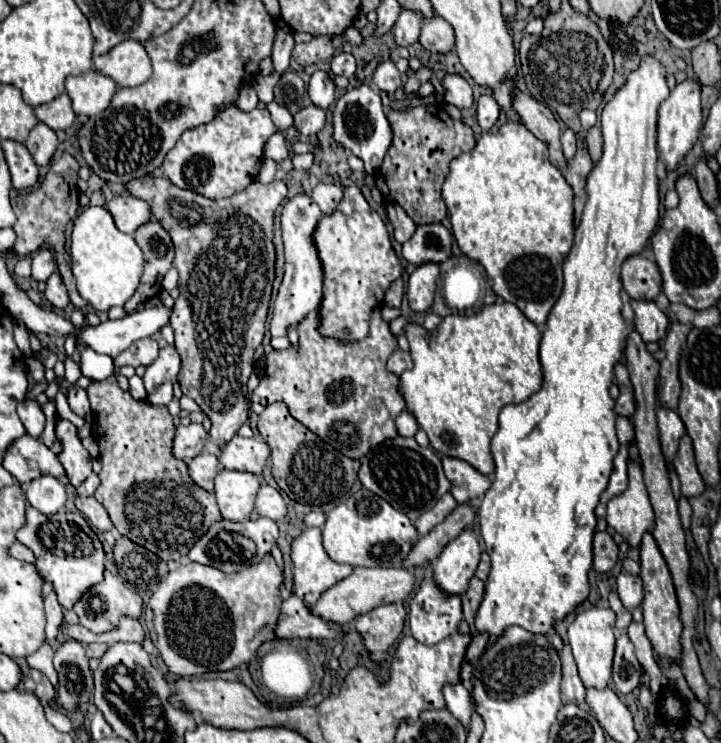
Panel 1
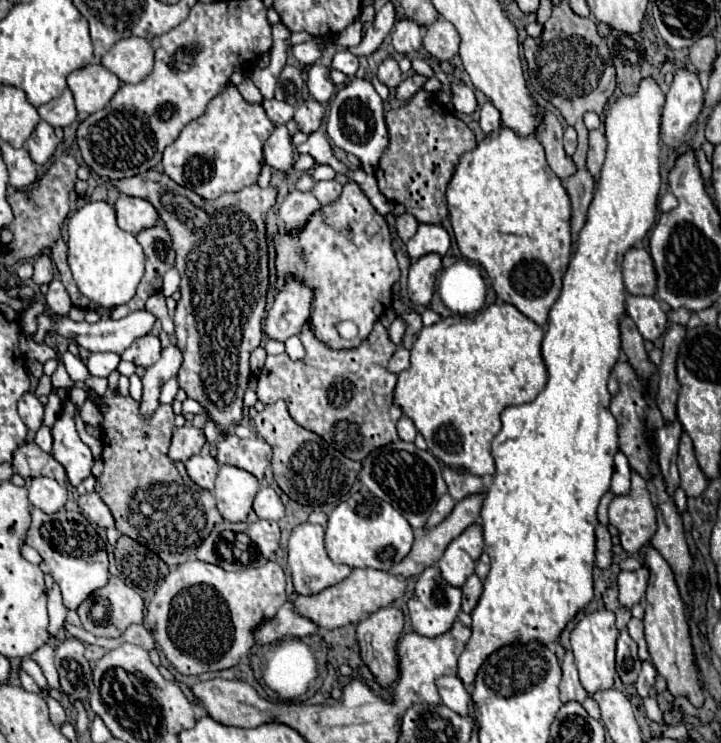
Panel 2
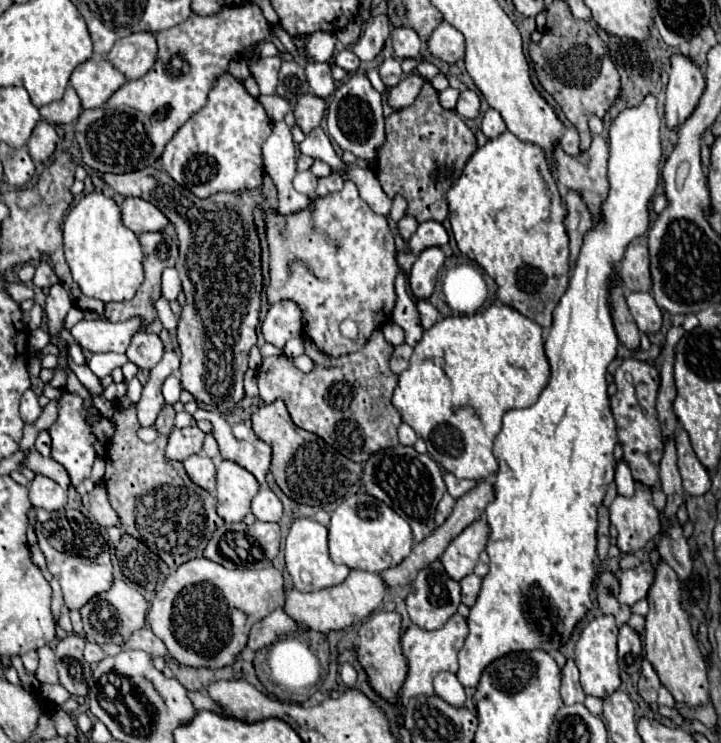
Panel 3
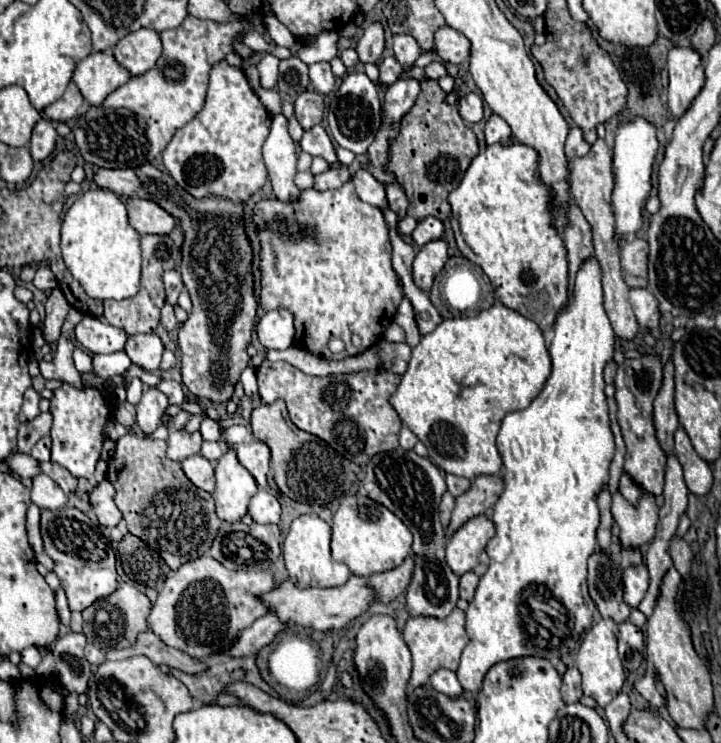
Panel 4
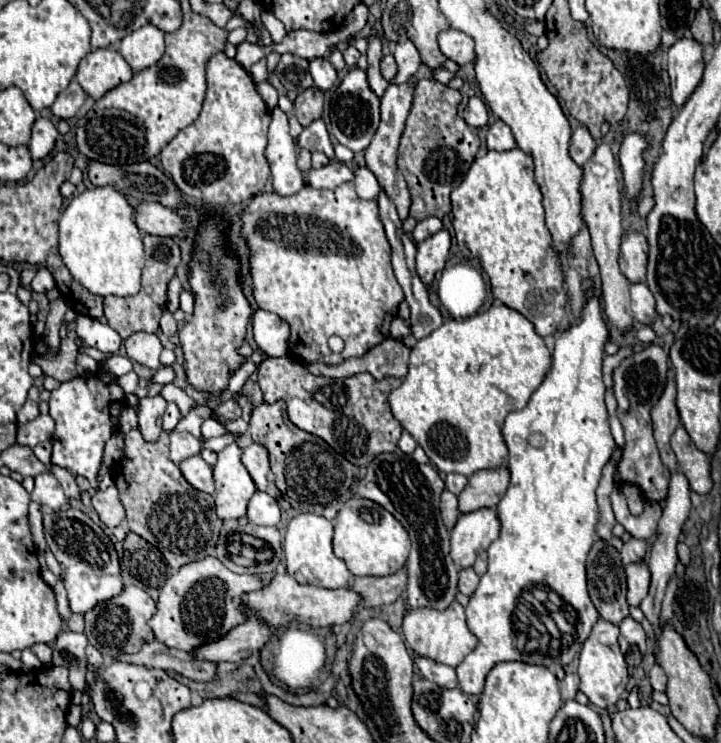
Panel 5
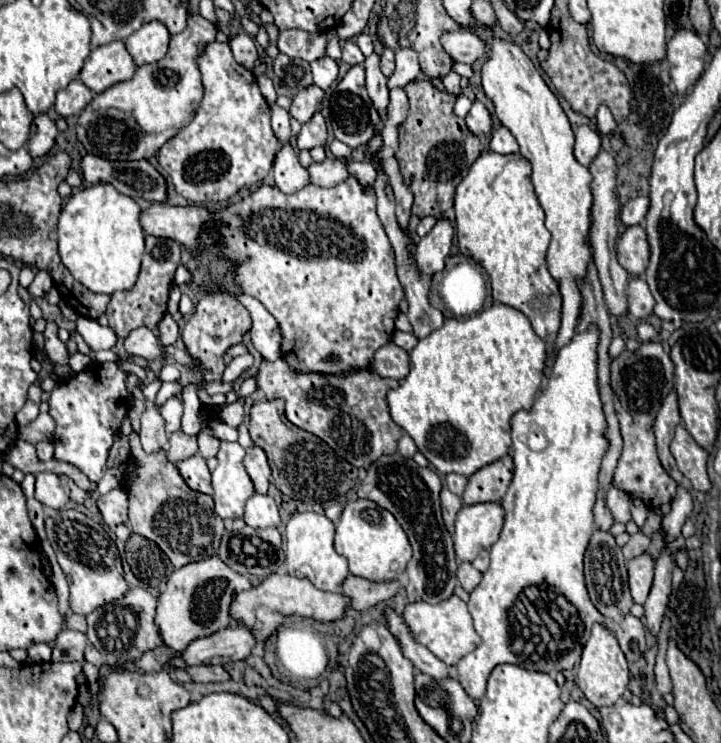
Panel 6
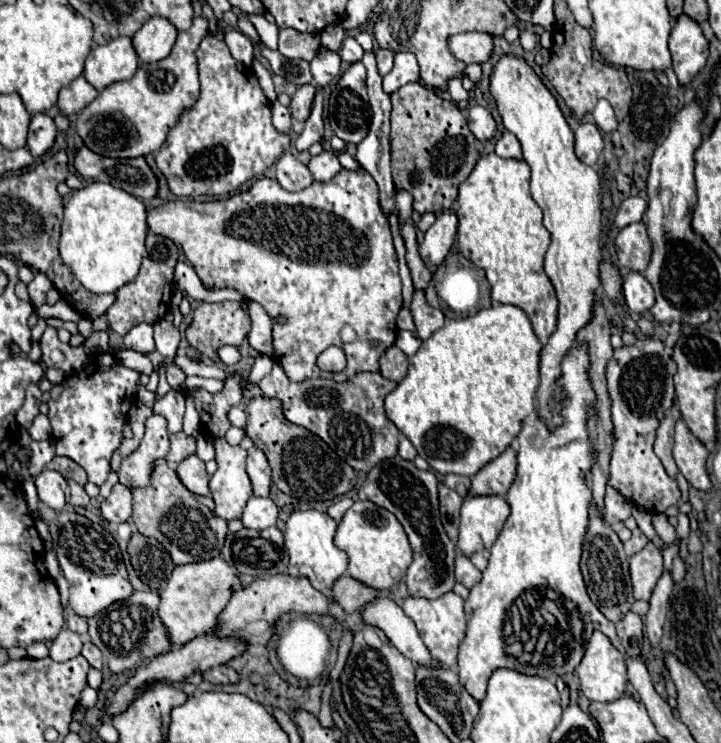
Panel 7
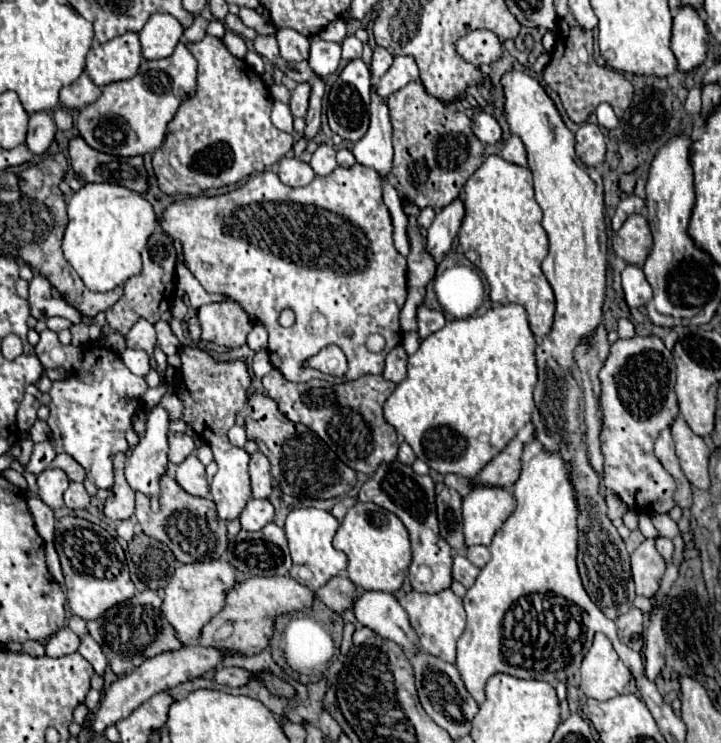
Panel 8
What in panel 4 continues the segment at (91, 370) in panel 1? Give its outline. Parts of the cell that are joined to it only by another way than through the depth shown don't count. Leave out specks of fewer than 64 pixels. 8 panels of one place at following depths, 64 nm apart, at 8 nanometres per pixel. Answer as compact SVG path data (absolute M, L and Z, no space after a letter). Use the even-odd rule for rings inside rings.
M114 352L114 354L96 354L92 358L92 368L94 374L108 380L112 376L124 374L124 370L130 366L130 358L126 356L126 352Z

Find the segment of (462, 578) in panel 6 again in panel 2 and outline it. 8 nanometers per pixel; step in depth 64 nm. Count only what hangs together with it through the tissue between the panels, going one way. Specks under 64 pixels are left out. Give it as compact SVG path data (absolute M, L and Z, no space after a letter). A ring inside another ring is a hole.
M472 574L468 582L462 586L462 610L466 614L472 614L472 610L480 600L480 594L482 594L482 580L476 574Z

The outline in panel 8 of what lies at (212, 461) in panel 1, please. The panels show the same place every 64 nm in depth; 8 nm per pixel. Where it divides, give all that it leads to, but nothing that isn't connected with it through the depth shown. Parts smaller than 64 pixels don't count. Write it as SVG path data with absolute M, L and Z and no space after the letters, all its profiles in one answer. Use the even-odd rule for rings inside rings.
M190 454L182 464L178 464L176 468L176 482L194 496L202 496L208 498L210 496L210 488L206 482L206 474L204 474L204 464Z

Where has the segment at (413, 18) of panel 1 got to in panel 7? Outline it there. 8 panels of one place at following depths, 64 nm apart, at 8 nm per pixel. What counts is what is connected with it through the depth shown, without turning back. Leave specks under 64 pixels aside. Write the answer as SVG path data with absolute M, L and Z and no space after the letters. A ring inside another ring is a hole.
M396 52L394 54L394 68L390 74L384 76L384 92L392 94L400 86L408 82L416 82L420 78L418 62L412 52Z

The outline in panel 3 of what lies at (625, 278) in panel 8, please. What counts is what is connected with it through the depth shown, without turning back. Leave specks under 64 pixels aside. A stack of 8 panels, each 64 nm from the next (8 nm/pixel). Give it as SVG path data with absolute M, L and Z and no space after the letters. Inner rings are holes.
M626 292L626 302L640 332L656 334L662 326L662 310L650 292Z

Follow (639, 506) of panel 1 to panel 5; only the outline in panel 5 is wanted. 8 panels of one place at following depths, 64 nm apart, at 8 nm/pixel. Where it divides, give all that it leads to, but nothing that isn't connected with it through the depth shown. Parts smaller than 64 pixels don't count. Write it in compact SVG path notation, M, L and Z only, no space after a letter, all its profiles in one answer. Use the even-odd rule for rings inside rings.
M616 486L614 492L612 492L612 510L614 510L614 516L616 520L624 526L624 530L632 536L632 538L638 538L638 540L648 540L656 534L656 528L658 528L658 520L662 516L662 508L658 502L650 502L650 500L644 500L644 510L640 516L634 516L628 506L626 506L626 498L624 494L620 492L620 488Z

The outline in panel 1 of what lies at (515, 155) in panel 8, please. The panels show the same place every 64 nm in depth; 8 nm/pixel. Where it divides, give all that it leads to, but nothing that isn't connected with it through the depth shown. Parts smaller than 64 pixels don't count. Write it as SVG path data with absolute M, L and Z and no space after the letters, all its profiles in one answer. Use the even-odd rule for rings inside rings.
M484 94L476 100L476 116L478 116L478 124L484 132L494 128L494 124L498 122L498 114L500 114L500 106L492 98L492 94Z

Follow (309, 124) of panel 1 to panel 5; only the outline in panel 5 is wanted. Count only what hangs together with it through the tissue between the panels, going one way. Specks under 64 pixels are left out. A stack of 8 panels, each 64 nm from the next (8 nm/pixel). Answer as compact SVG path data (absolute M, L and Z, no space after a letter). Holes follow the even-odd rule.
M308 88L296 96L294 114L302 126L308 126L310 122L322 116L322 106L324 106L324 94L318 88Z

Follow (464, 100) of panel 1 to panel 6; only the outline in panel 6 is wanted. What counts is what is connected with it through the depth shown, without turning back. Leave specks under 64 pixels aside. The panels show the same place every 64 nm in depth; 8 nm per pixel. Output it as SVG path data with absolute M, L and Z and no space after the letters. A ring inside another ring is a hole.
M474 100L470 112L466 114L466 124L468 128L480 136L480 134L490 134L492 130L492 120L490 120L490 114L486 110L486 106L480 102L480 100Z

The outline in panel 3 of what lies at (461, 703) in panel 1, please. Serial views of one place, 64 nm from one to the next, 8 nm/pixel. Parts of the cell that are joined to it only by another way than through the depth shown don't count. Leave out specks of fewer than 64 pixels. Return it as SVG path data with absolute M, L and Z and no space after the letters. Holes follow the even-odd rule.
M440 672L434 678L434 690L442 700L446 700L454 708L462 708L466 702L464 686L458 682L456 674L452 674L452 672Z

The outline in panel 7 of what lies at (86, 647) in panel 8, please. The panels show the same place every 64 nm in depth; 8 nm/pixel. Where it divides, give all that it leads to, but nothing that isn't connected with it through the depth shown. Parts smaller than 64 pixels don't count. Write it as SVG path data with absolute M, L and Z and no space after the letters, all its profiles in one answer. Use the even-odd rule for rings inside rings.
M86 640L84 642L84 650L82 650L82 656L90 662L90 666L94 666L94 668L98 668L98 670L102 670L102 666L104 666L104 658L102 658L102 652L90 642L90 640Z

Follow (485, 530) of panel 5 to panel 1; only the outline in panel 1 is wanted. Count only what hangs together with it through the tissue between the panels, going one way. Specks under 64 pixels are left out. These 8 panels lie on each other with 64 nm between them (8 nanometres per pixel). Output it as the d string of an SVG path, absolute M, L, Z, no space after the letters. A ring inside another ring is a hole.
M466 528L450 540L442 554L432 562L432 580L448 596L462 596L480 562L480 544L474 530Z

